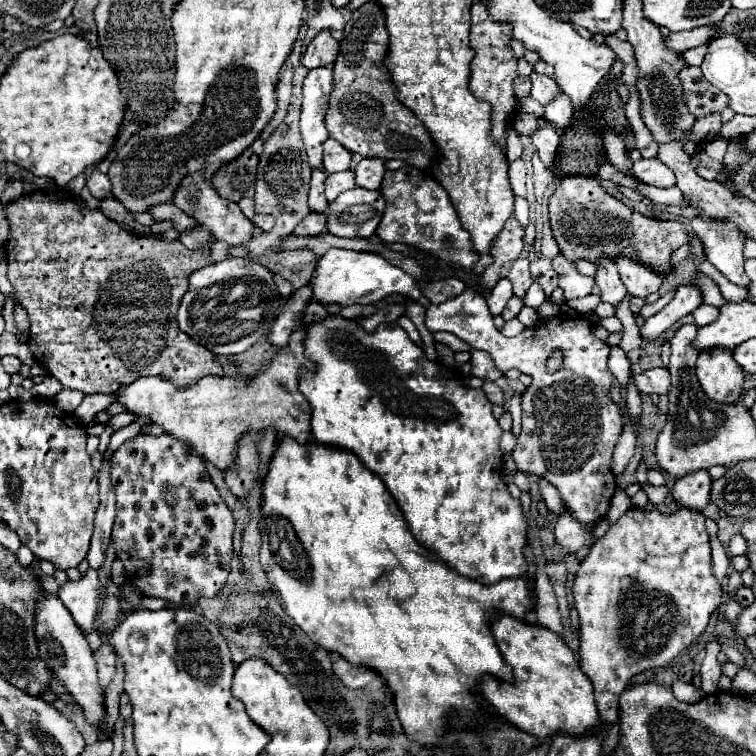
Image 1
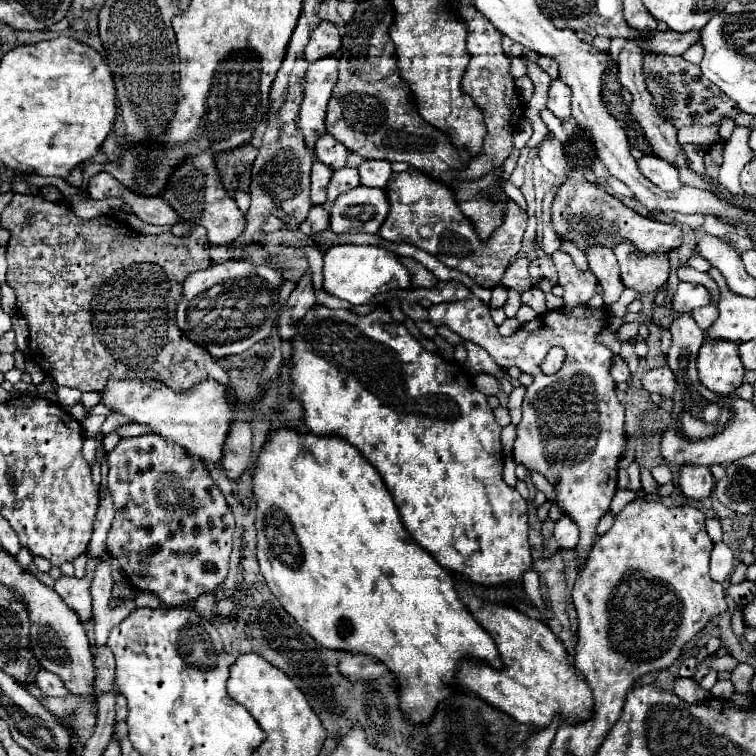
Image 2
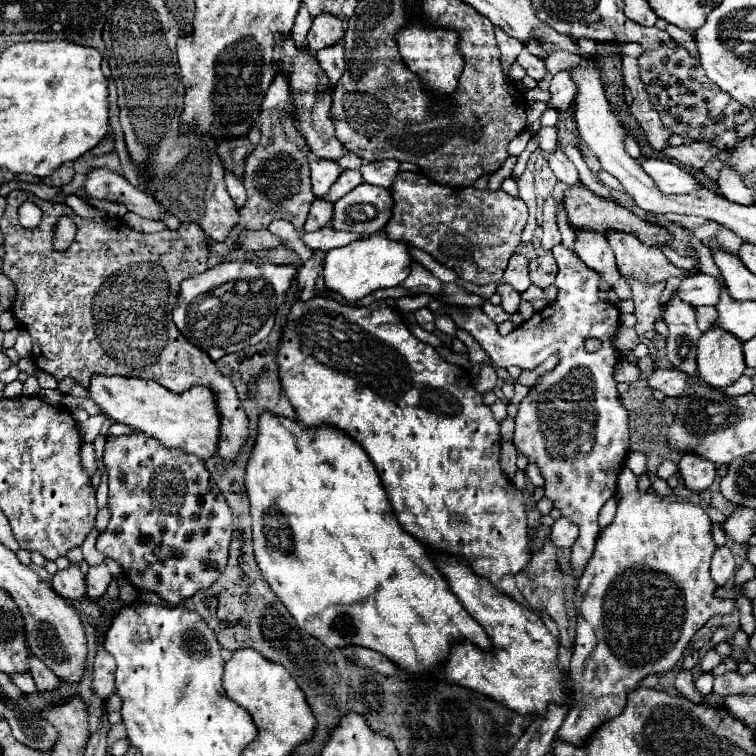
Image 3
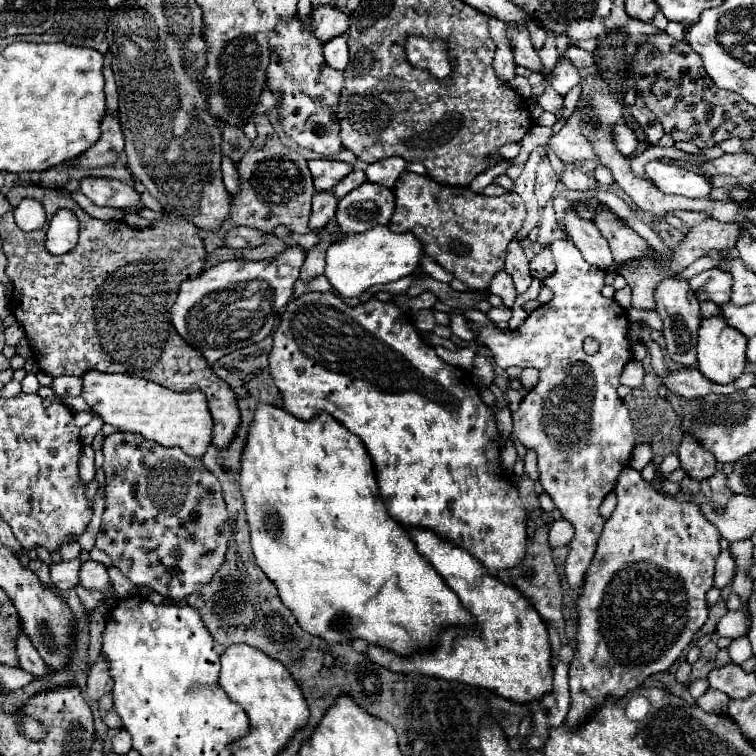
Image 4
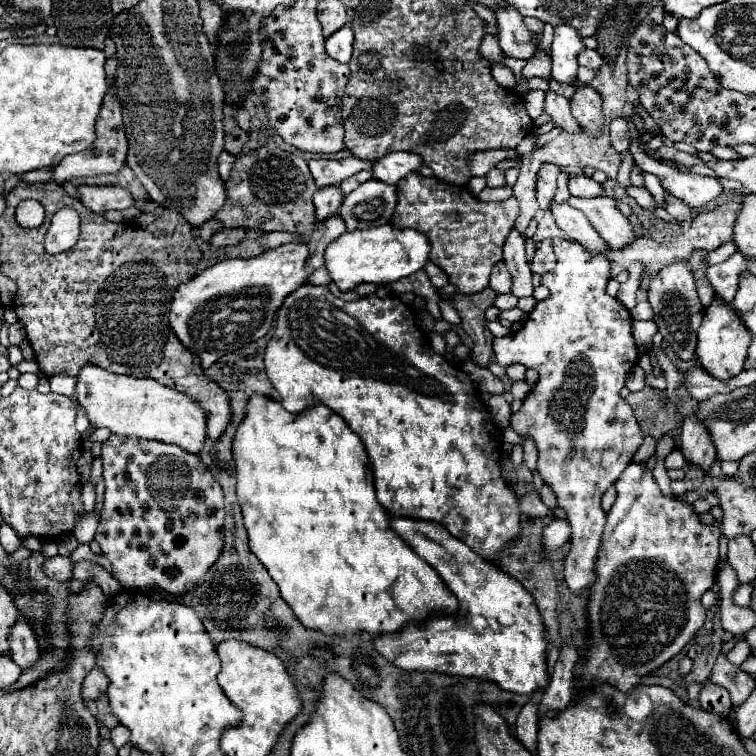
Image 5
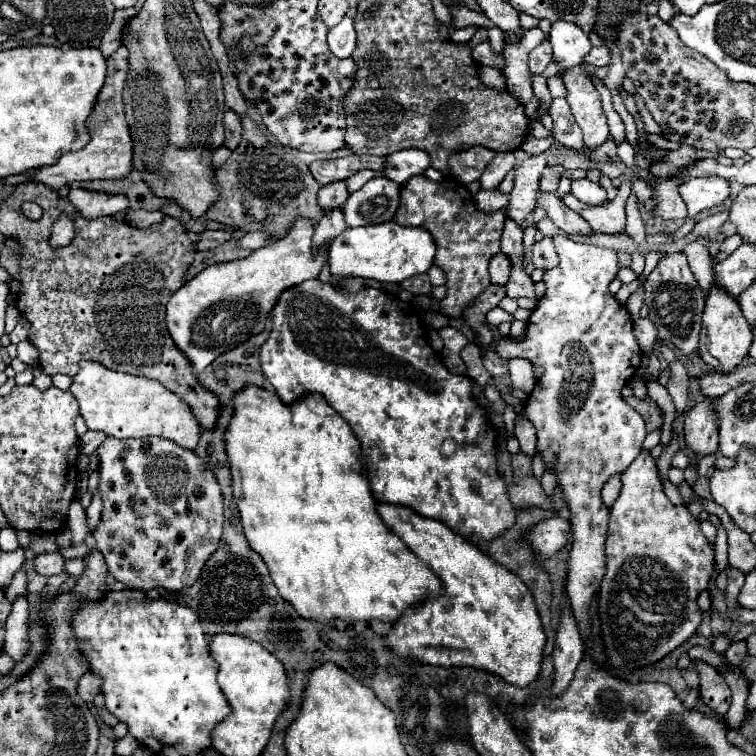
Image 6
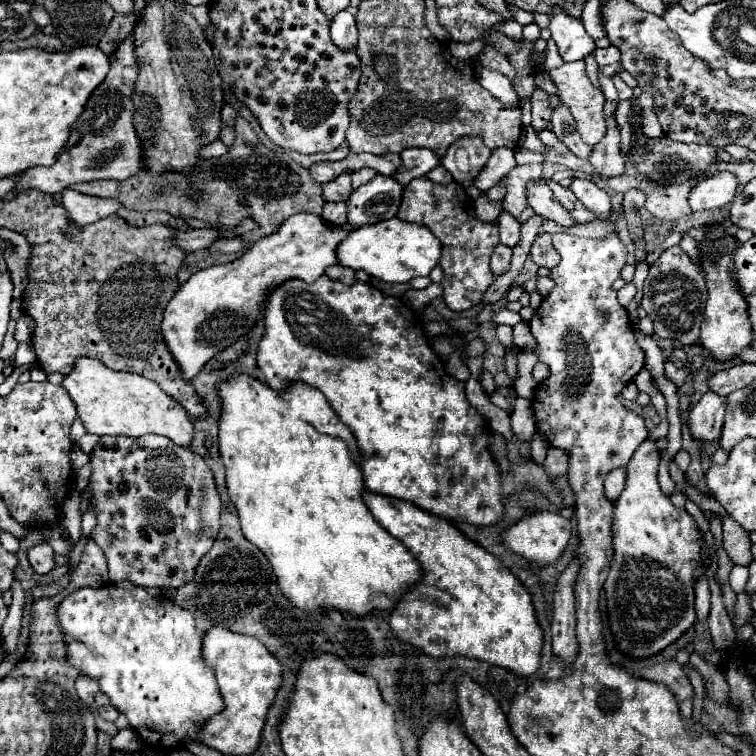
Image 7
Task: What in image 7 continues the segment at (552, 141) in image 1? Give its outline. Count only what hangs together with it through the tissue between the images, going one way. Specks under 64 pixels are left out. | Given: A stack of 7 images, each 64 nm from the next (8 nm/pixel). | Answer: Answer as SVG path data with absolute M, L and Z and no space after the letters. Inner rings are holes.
M574 178L574 182L572 182L570 188L576 194L576 198L586 208L590 208L594 214L598 214L598 216L608 216L610 214L610 210L612 210L610 196L596 182L582 180L582 178Z

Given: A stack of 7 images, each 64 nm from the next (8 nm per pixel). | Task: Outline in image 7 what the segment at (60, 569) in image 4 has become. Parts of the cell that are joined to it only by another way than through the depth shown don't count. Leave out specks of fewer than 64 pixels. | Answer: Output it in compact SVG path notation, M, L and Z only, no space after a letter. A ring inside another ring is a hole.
M38 544L34 548L28 550L28 560L34 568L36 574L48 574L56 568L56 562L54 562L54 550L48 546L48 544Z

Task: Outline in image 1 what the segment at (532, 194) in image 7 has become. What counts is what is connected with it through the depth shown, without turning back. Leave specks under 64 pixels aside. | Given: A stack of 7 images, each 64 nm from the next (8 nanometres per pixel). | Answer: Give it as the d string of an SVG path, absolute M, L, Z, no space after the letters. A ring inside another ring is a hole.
M610 258L600 260L598 272L596 272L596 286L600 290L602 302L610 302L612 306L620 304L624 300L624 296L628 294L620 276L618 276L616 264Z

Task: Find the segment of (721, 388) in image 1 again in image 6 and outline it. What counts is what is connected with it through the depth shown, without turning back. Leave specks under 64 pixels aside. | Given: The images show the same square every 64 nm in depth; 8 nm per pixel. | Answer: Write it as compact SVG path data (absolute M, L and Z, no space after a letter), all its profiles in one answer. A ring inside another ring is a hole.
M712 288L712 292L706 298L704 320L702 320L702 330L700 330L700 346L698 346L700 358L720 374L734 372L742 364L744 356L748 354L752 338L754 338L752 326L744 318L740 306L736 304L736 298L732 298L720 288Z

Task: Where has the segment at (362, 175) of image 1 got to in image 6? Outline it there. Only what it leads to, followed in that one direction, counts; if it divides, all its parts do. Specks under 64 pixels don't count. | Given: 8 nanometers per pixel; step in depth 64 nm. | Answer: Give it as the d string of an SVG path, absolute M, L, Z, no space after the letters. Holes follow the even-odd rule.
M400 150L392 156L386 156L384 176L388 180L394 180L398 184L404 184L414 174L424 174L424 170L430 166L430 158L422 150Z

